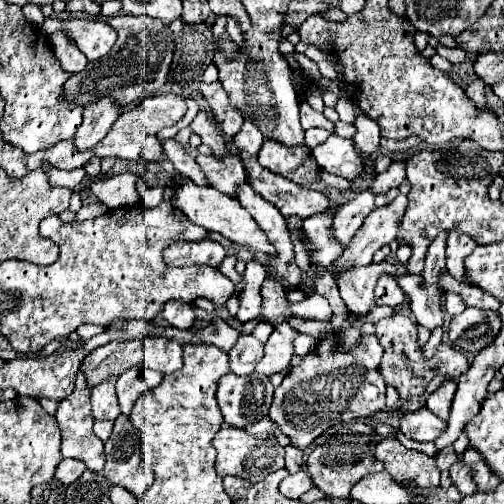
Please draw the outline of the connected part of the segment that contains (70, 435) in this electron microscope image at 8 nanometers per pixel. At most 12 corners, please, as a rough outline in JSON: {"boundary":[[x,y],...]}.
{"boundary":[[84,372],[58,404],[62,456],[104,468],[104,444],[93,432],[91,388]]}

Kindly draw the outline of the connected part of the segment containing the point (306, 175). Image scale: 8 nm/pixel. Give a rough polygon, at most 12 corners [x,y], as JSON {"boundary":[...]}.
{"boundary":[[264,140],[258,162],[308,186],[318,164],[308,148]]}

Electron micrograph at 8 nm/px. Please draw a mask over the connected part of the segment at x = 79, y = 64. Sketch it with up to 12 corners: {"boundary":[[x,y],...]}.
{"boundary":[[62,32],[50,36],[62,70],[74,74],[88,64],[86,56]]}

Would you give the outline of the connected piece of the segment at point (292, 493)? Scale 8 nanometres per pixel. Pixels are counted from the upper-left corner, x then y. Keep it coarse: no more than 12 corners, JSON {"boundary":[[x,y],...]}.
{"boundary":[[306,472],[290,474],[280,482],[286,498],[300,498],[312,488]]}

